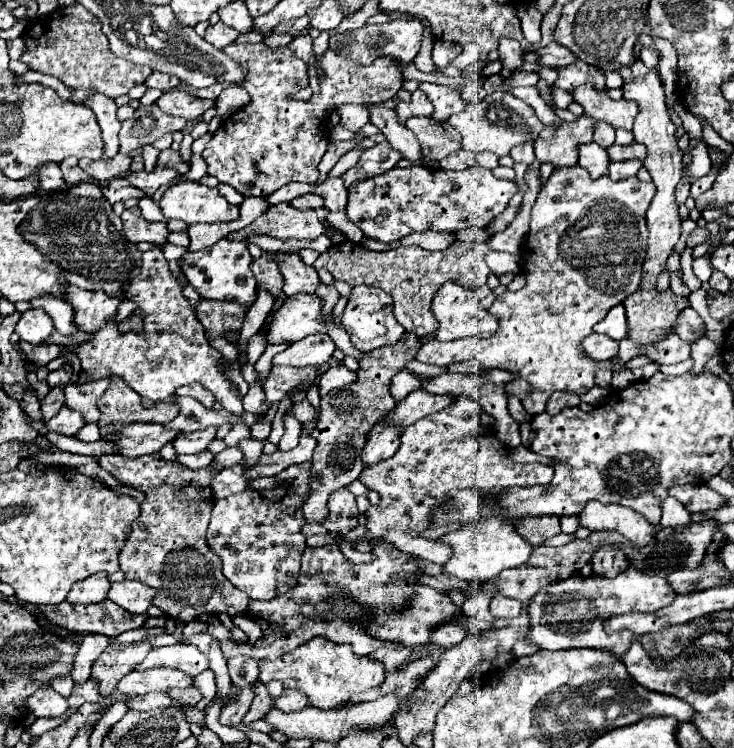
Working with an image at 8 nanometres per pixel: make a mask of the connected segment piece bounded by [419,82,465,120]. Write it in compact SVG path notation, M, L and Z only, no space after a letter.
M421 82L419 86L427 98L433 104L433 120L445 120L445 116L449 114L459 114L465 108L465 102L461 100L461 94L455 92L449 86L437 86L437 84L429 84L429 82Z

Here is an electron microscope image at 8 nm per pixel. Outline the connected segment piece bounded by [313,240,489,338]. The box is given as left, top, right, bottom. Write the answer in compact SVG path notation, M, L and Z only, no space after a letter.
M351 240L333 244L327 252L323 252L315 260L315 268L325 268L337 280L345 280L349 286L355 284L369 284L385 290L395 304L397 322L407 330L415 332L417 336L433 336L435 332L435 316L431 312L431 300L435 292L445 282L457 282L463 288L479 288L487 282L489 266L485 264L483 256L489 252L487 244L467 244L467 242L453 242L447 250L441 252L427 252L419 246L399 246L387 252L373 252L355 244Z

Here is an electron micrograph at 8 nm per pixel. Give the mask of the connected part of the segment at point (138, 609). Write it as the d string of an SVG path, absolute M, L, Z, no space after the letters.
M123 580L123 582L111 584L107 598L113 600L115 604L119 604L121 608L125 608L127 612L145 614L147 608L153 604L155 590L151 590L151 588L147 588L145 584L139 584L139 582Z

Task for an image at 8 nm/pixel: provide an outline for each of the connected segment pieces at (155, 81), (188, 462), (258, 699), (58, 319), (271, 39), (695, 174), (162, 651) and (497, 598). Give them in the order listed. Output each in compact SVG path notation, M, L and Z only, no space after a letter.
M153 72L153 74L147 78L147 82L145 82L147 88L159 88L159 90L163 90L163 92L177 88L179 84L181 84L181 82L179 82L177 76L169 76L169 74L163 74L163 72Z
M203 450L199 454L179 454L177 462L183 464L183 466L187 466L187 468L205 468L207 464L213 462L213 458L215 458L213 452Z
M261 682L255 684L255 692L257 692L257 696L255 696L255 700L253 700L249 712L247 712L245 718L243 718L245 724L251 724L251 722L255 722L255 720L265 718L265 714L267 714L269 708L271 708L271 698L269 698L269 694L267 694L267 688L265 688Z
M43 294L43 296L35 298L35 300L31 300L31 306L33 306L33 308L41 306L41 308L53 318L55 328L57 328L61 334L65 334L65 336L75 334L75 326L71 324L73 308L71 308L67 302L55 298L55 296L51 296L51 294Z
M269 32L267 38L265 38L265 44L271 46L271 48L279 48L279 46L289 46L293 38L291 36L283 36L283 34L275 34L275 32Z
M701 142L701 144L697 144L697 148L691 148L689 152L691 152L691 156L693 156L693 162L691 162L691 166L689 166L689 176L691 176L693 180L697 180L697 178L709 174L709 170L711 170L713 164L711 164L711 158L709 158L709 154L707 154L707 146Z
M175 644L153 648L137 670L149 670L149 668L175 668L195 678L197 674L209 668L209 660L191 644Z
M495 594L493 600L491 600L491 608L489 612L495 616L495 618L517 618L519 612L521 612L521 602L519 600L513 600L513 598L507 598L503 594Z

